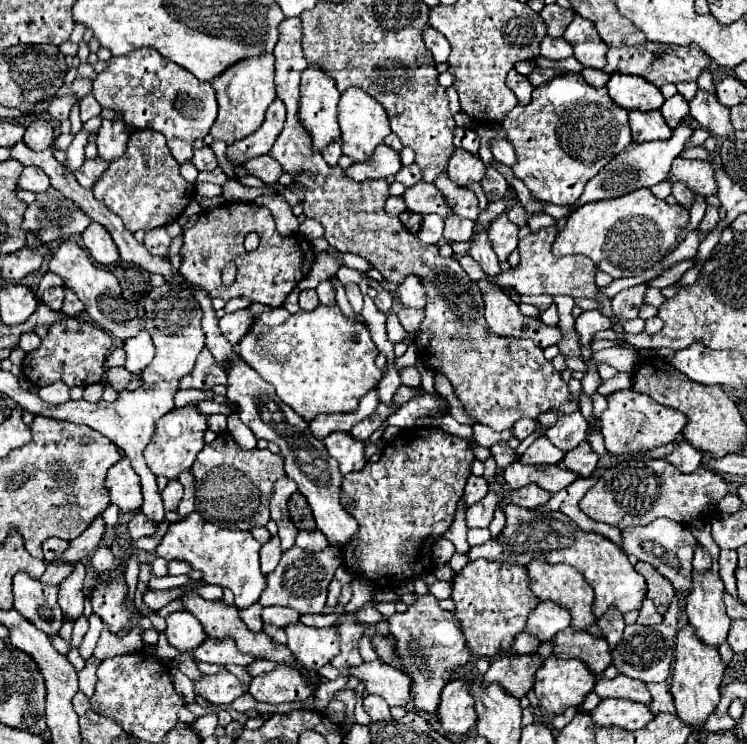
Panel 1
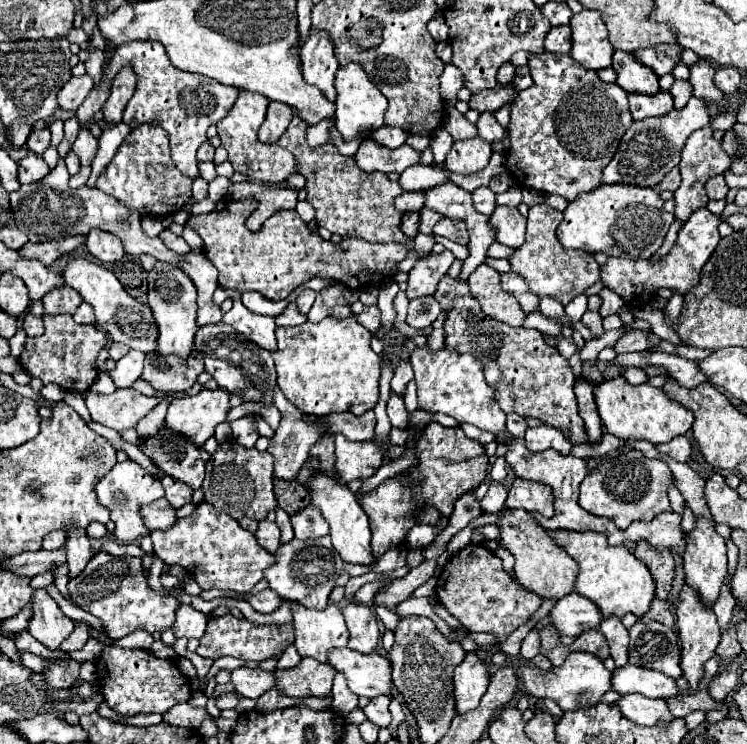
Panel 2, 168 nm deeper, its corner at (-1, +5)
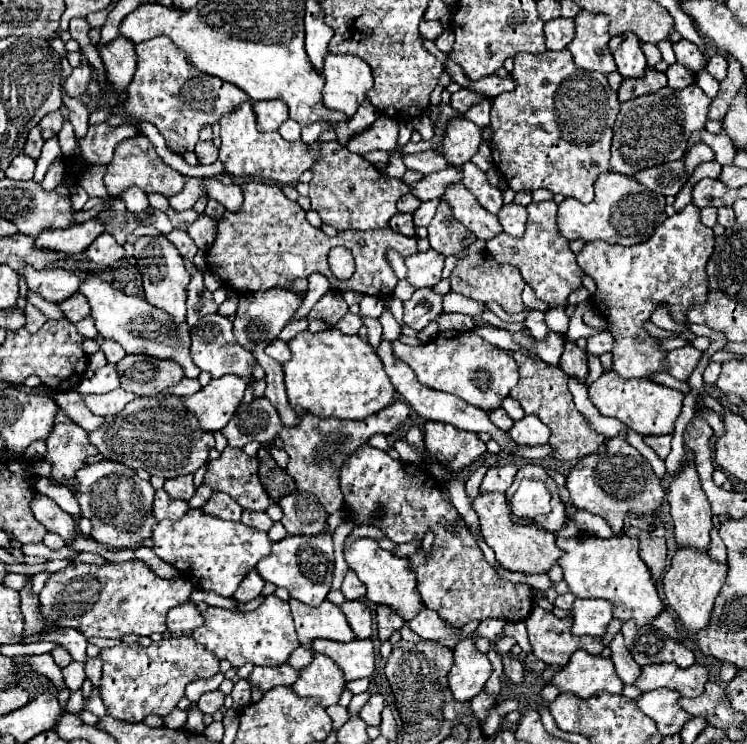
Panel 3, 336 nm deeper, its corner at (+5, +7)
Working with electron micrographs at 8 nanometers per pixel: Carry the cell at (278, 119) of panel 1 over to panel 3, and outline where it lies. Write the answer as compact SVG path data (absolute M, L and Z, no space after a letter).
M253 101L259 131L277 131L287 121L287 105L283 101Z

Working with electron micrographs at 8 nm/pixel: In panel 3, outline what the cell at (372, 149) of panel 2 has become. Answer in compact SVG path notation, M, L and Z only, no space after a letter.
M423 151L423 153L413 153L413 155L403 155L403 161L405 161L407 169L415 169L423 175L449 167L449 161L439 151Z

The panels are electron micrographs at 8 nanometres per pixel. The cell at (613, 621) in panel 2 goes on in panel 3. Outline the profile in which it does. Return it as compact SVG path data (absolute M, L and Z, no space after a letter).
M617 633L609 647L611 647L611 651L613 651L613 653L611 653L611 659L613 659L615 667L617 667L617 675L621 677L621 681L623 681L625 685L633 685L633 683L639 679L639 675L641 675L641 665L637 665L637 663L633 661L629 649L625 647L623 635Z

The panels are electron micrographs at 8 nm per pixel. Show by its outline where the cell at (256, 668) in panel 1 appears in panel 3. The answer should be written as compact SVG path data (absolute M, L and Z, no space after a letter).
M299 647L299 649L295 649L295 651L291 653L291 659L289 659L287 663L289 663L291 667L295 667L295 669L303 669L303 667L307 667L311 661L313 661L313 649Z

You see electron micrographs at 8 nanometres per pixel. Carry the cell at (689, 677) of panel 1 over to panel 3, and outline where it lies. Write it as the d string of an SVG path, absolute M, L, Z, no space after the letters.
M677 547L671 559L671 567L663 577L663 587L671 609L677 613L679 621L683 623L689 635L695 635L699 629L707 627L709 615L713 611L713 601L721 585L725 583L727 571L729 571L727 563L719 563L707 551L697 551L693 547Z

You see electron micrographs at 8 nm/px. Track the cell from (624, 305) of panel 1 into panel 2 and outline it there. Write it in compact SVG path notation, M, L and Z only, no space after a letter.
M711 127L699 129L695 133L689 135L689 139L685 141L685 147L681 149L681 161L679 161L679 171L683 177L681 187L675 191L675 219L685 223L693 211L701 209L707 205L709 197L705 195L705 181L717 173L723 173L725 169L729 169L729 155L721 149L721 143L713 139L713 131Z

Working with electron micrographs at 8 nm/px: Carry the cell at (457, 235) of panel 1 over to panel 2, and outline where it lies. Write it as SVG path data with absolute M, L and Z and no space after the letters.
M443 217L443 219L433 227L433 233L435 233L435 235L443 235L443 237L455 241L455 243L461 243L461 245L467 245L467 241L469 241L465 223L463 223L463 221L449 219L449 217Z

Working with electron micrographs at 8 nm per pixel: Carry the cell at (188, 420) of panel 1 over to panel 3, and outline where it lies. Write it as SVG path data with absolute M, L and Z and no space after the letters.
M235 373L211 379L207 387L191 397L185 397L187 409L195 411L205 431L221 431L221 427L225 427L233 417L237 405L245 395L245 389L251 383L253 377L239 377Z

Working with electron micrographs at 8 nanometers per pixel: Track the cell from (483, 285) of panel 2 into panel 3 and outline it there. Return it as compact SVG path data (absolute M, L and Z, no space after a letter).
M479 251L479 253L469 253L463 259L457 261L455 269L449 275L449 283L451 283L451 291L461 293L473 301L479 303L487 303L487 301L497 301L509 315L513 313L521 313L525 309L523 301L521 301L521 291L525 287L525 279L521 277L521 271L513 265L503 265L497 263L489 251Z

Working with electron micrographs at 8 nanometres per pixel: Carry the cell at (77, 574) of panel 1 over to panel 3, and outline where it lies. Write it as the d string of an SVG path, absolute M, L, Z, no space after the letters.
M41 495L41 497L35 497L31 501L31 511L35 515L35 519L51 533L57 533L61 535L67 543L77 535L77 527L75 527L75 521L69 513L65 513L53 499Z

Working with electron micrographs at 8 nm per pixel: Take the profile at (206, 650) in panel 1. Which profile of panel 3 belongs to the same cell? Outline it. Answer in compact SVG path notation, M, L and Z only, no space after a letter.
M275 595L263 599L263 603L249 613L237 613L221 607L207 607L203 611L205 623L193 631L193 639L211 649L219 659L227 659L233 667L245 663L279 667L287 663L289 655L299 647L299 639L293 627L289 603L281 601Z

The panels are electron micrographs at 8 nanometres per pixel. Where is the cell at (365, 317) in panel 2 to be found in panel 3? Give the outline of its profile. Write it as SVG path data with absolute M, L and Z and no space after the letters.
M347 313L345 317L341 317L341 319L339 319L339 323L337 323L333 329L341 331L341 333L345 333L345 335L353 335L353 333L357 333L357 331L359 331L359 327L361 327L361 325L363 325L363 321L359 319L359 315Z

